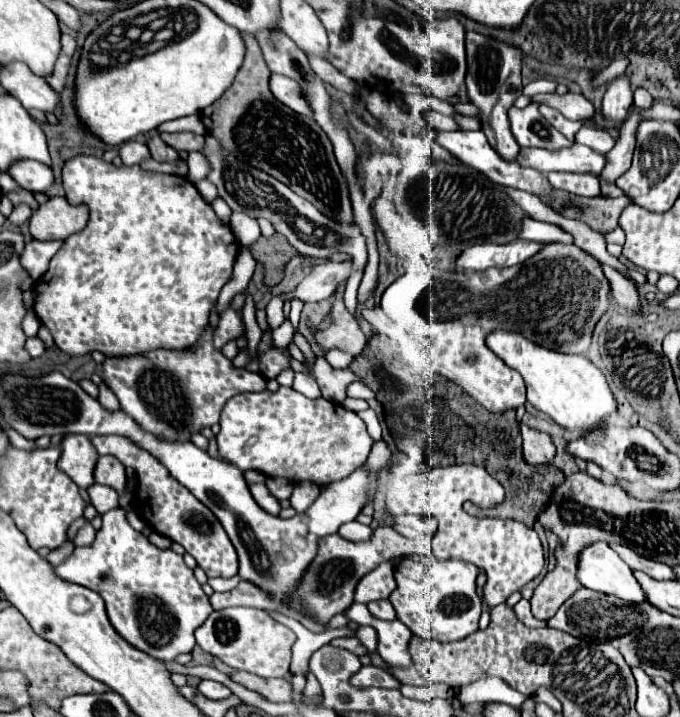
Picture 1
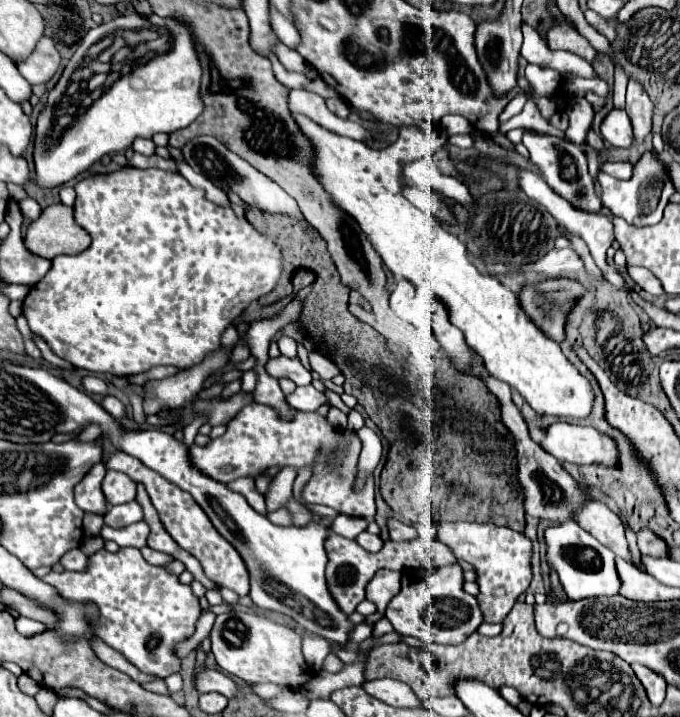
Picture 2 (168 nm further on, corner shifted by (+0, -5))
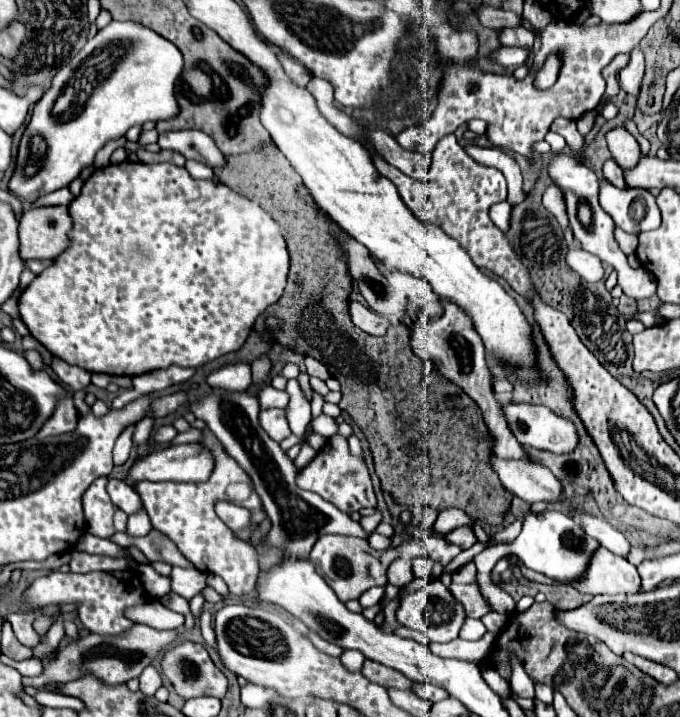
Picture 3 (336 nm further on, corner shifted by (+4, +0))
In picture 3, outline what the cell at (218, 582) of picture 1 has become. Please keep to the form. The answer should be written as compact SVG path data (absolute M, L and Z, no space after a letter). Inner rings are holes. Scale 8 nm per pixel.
M207 611L200 615L200 629L207 645L217 651L216 637L212 626L211 614Z

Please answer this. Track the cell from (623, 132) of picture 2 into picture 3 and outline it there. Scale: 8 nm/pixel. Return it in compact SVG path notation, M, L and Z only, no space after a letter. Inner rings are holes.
M614 127L612 131L608 131L606 141L612 157L622 169L634 167L634 163L640 159L640 145L624 127Z

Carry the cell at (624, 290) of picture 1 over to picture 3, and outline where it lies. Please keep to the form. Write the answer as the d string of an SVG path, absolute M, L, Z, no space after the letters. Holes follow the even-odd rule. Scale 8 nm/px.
M548 187L544 193L544 207L558 219L562 229L568 229L568 219L566 219L566 205L562 203L562 195L556 187Z

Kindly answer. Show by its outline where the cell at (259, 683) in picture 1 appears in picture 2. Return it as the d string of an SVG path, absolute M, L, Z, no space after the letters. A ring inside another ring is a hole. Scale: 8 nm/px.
M204 668L202 672L196 674L194 678L194 690L198 694L206 694L206 692L218 692L226 698L234 698L238 692L238 686L220 670L208 670Z

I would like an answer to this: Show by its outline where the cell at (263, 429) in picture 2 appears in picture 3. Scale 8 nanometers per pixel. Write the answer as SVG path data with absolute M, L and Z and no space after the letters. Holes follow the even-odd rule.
M202 443L172 445L164 451L152 453L136 461L126 477L126 481L188 481L200 483L208 481L214 471L214 455Z

